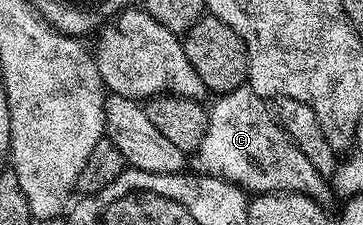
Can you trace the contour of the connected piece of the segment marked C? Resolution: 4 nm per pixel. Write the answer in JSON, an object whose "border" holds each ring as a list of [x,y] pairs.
{"border":[[[246,83],[230,93],[220,94],[214,101],[217,102],[208,106],[209,122],[203,143],[195,151],[200,168],[208,176],[223,177],[249,195],[302,193],[312,201],[328,202],[331,189],[326,177],[319,175],[315,163],[295,147],[287,131],[273,118],[266,98]]]}

